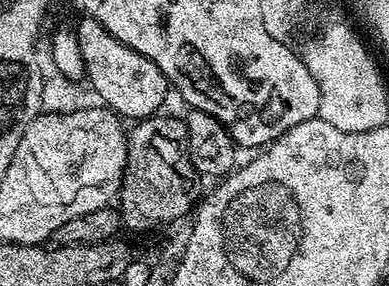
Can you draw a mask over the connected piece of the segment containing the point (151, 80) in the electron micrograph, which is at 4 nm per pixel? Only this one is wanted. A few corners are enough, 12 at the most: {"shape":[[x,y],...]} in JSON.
{"shape":[[94,16],[75,34],[86,81],[124,119],[152,117],[169,83]]}

